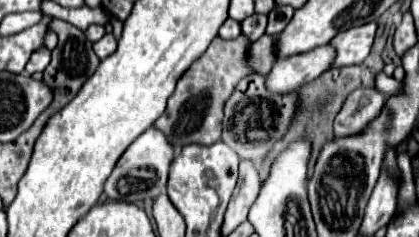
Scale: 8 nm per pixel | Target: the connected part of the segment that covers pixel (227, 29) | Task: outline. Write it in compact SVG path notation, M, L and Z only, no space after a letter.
M226 19L224 25L220 27L220 37L222 37L222 39L234 39L234 37L238 37L240 33L242 33L240 23L234 21L234 19Z

